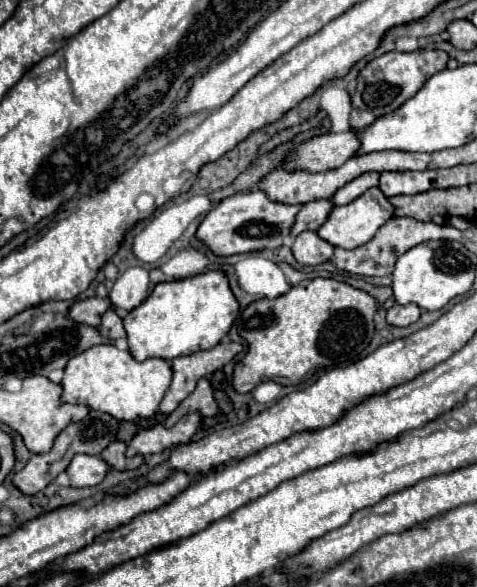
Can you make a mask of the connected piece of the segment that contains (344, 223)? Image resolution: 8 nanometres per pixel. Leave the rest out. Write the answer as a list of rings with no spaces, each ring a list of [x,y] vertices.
[[[370,188],[364,192],[364,196],[358,196],[354,202],[334,208],[328,222],[318,228],[318,236],[328,240],[332,246],[342,246],[342,248],[358,248],[366,242],[370,242],[376,232],[394,216],[394,206],[388,202],[384,192],[380,188]]]

